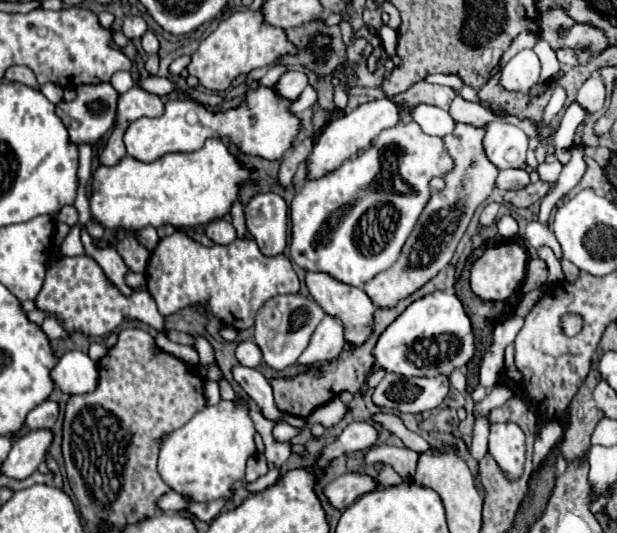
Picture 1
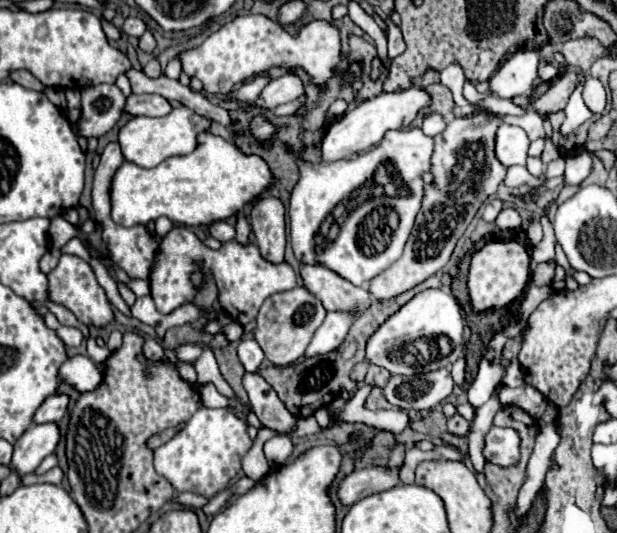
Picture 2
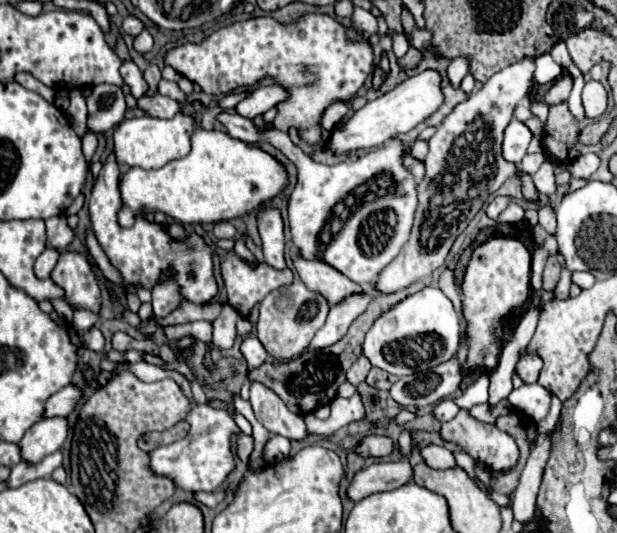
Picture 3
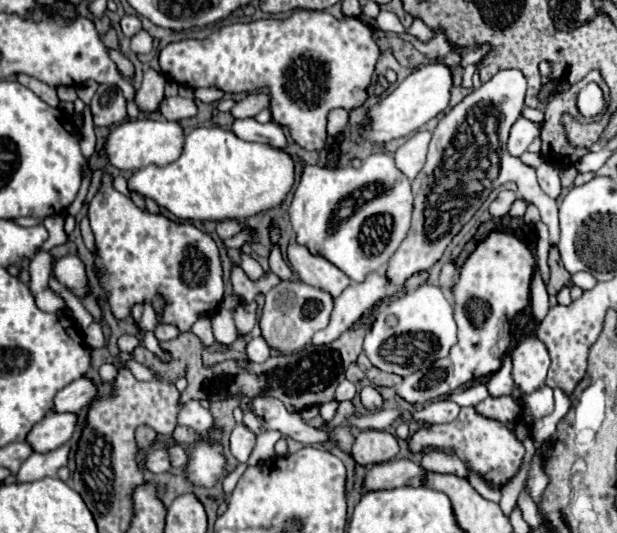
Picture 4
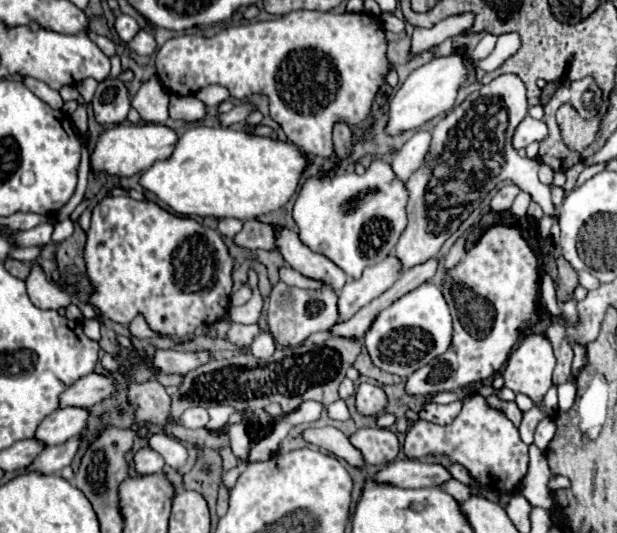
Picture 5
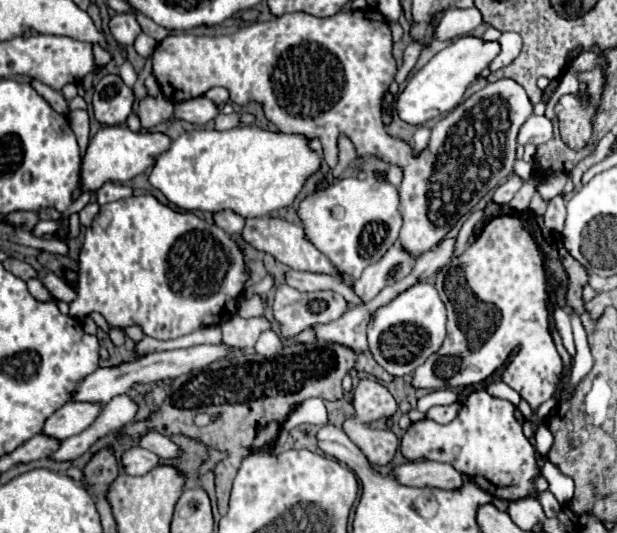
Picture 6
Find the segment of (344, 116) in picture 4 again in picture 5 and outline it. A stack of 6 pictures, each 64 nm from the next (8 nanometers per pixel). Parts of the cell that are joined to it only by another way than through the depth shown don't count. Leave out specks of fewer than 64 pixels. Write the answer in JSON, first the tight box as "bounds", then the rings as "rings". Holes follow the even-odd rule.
{"bounds":[332,120,352,162],"rings":[[[338,120],[338,122],[334,124],[332,140],[334,140],[334,148],[336,148],[338,162],[342,162],[342,160],[350,154],[350,148],[352,148],[352,134],[350,134],[350,126],[348,126],[344,120]]]}

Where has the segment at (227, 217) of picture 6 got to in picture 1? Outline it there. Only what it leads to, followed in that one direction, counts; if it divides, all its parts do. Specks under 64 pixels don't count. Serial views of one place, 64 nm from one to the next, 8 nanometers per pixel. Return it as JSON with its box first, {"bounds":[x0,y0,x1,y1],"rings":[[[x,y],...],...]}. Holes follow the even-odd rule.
{"bounds":[204,218,236,244],"rings":[[[228,218],[212,220],[204,232],[214,244],[230,244],[236,240],[236,230]]]}

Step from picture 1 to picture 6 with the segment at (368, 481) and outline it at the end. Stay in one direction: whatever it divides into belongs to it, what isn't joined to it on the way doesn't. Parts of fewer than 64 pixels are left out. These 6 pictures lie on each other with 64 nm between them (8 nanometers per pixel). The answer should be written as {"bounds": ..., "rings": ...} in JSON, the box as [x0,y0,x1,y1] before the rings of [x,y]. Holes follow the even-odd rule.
{"bounds":[392,460,462,490],"rings":[[[432,460],[404,462],[392,470],[392,476],[404,486],[416,486],[416,488],[434,486],[444,490],[462,488],[460,472],[444,462],[432,462]]]}

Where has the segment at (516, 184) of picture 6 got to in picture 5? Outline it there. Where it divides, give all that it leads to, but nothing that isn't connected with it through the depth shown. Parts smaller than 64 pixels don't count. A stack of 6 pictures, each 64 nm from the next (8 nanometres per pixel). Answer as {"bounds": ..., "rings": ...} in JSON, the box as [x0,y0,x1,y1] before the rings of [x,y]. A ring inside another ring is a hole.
{"bounds":[490,184,520,212],"rings":[[[514,184],[500,188],[500,190],[496,192],[496,196],[492,198],[490,208],[492,208],[494,212],[504,212],[504,210],[510,210],[510,206],[512,206],[514,198],[518,196],[518,192],[520,192],[520,190],[518,190],[518,186],[514,186]]]}

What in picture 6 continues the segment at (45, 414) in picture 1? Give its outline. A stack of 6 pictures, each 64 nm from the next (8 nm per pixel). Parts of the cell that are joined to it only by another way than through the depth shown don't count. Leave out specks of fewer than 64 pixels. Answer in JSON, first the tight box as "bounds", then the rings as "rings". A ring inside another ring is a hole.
{"bounds":[72,344,230,404],"rings":[[[206,344],[206,346],[192,346],[186,350],[170,350],[170,352],[152,352],[148,356],[144,356],[138,362],[130,362],[130,364],[120,364],[116,368],[98,368],[96,372],[88,374],[76,388],[76,392],[72,392],[72,402],[92,402],[92,404],[108,404],[108,400],[112,400],[114,396],[126,394],[130,386],[140,384],[140,382],[160,382],[164,378],[176,378],[182,376],[190,370],[196,368],[204,368],[220,358],[224,358],[230,352],[230,348],[226,344]]]}

